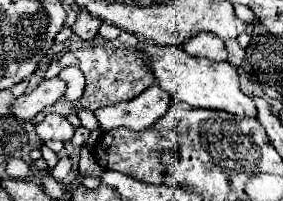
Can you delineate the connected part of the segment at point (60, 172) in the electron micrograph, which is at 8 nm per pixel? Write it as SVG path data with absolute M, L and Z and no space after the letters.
M62 158L62 160L56 164L56 168L52 170L52 176L54 176L58 182L62 182L62 180L68 176L70 168L72 168L72 162L70 162L68 158Z

